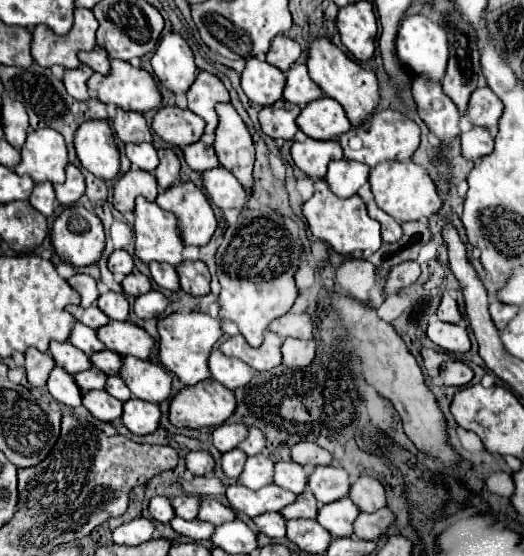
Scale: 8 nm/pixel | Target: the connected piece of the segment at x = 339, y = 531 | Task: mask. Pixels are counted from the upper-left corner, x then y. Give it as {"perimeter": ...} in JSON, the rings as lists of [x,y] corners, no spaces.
{"perimeter":[[[348,497],[338,499],[330,505],[322,505],[318,509],[316,521],[332,535],[332,537],[350,537],[352,535],[352,521],[358,517],[358,507],[352,505]]]}

